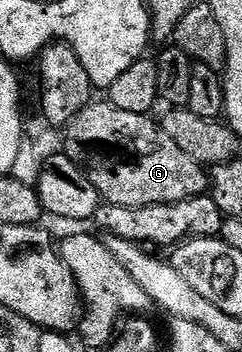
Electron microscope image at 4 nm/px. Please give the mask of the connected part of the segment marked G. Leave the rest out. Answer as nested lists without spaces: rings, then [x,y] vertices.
[[[93,101],[76,114],[63,132],[63,154],[81,165],[87,164],[88,151],[92,154],[100,170],[103,198],[109,204],[166,205],[209,194],[210,175],[204,164],[182,153],[174,140],[166,137],[163,126],[154,120],[138,113],[125,113],[107,101]]]

